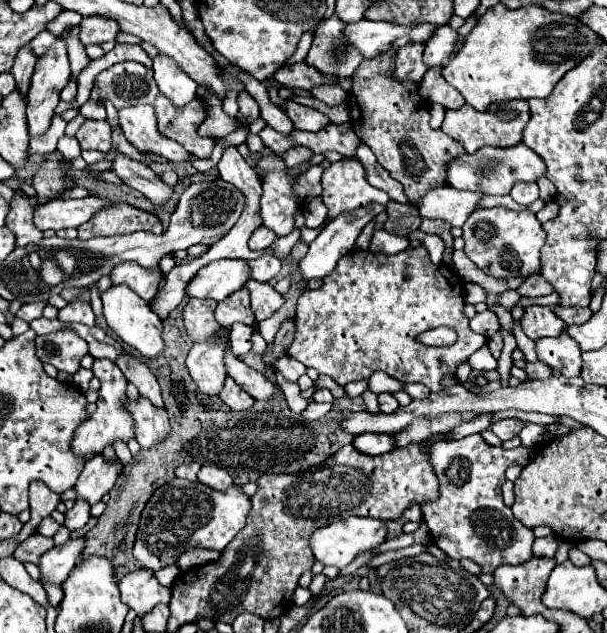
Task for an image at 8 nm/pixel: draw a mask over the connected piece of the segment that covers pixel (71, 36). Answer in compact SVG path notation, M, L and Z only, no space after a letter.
M69 26L63 30L61 36L65 36L65 46L69 52L69 60L71 60L71 77L78 82L79 72L91 62L89 56L85 54L85 46L79 39L80 26Z

